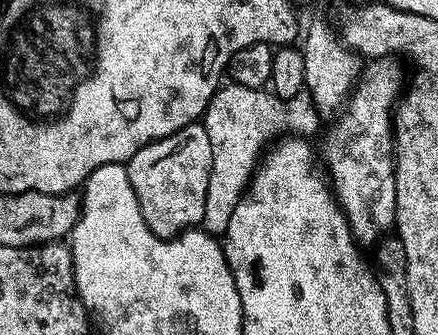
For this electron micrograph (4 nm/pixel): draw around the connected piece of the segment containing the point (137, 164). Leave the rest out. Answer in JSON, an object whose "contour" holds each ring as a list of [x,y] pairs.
{"contour":[[[196,123],[182,125],[173,131],[173,135],[149,142],[126,162],[127,182],[135,193],[139,214],[155,236],[162,239],[178,237],[180,233],[202,222],[212,159],[209,131],[201,123]]]}

